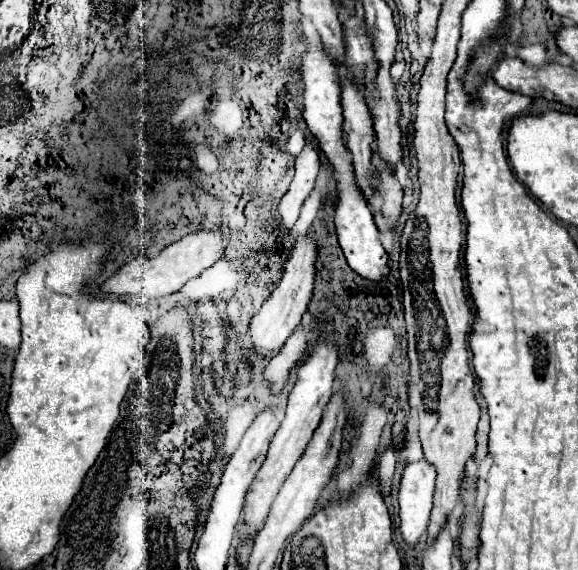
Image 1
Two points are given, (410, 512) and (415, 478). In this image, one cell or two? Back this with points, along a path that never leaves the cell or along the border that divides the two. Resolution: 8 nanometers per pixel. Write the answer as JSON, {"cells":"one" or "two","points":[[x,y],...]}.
{"cells":"one","points":[[421,491]]}

